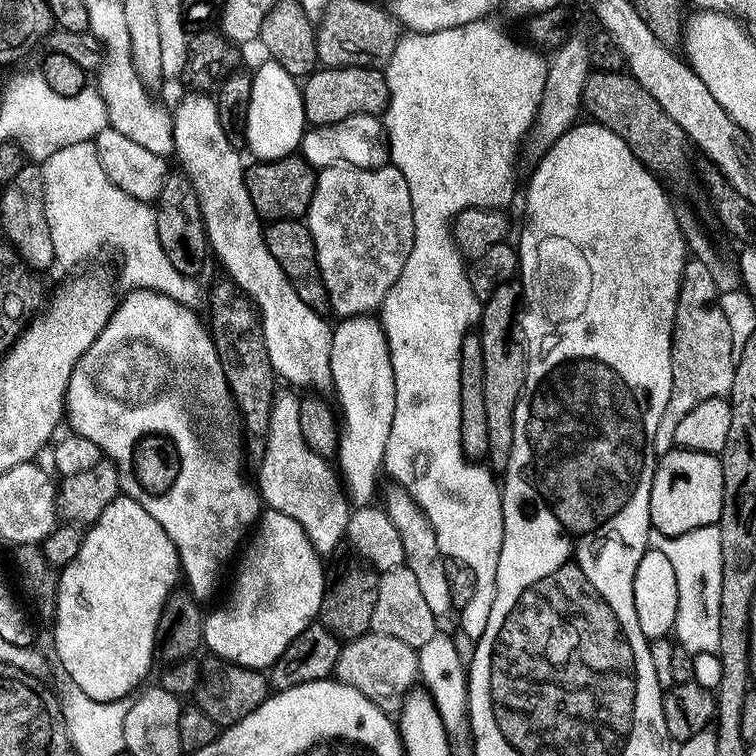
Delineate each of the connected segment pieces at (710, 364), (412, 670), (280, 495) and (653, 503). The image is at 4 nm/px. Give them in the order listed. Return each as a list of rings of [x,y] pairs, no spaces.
[[[689,259],[684,266],[684,281],[680,283],[680,297],[676,303],[676,326],[672,330],[672,393],[666,413],[669,421],[682,419],[698,402],[731,393],[734,367],[732,334],[734,327],[727,321],[726,315],[720,308],[714,278],[710,276],[710,272],[702,262]]]
[[[371,630],[341,647],[334,673],[335,679],[346,686],[354,686],[354,690],[370,698],[374,706],[389,714],[399,713],[404,699],[417,687],[419,675],[417,649],[411,648],[406,642],[398,642],[398,638],[390,638]]]
[[[282,392],[275,393],[275,400],[272,404],[272,418],[269,422],[269,432],[265,454],[260,467],[261,476],[258,479],[258,488],[266,501],[267,507],[276,508],[282,514],[289,515],[302,526],[302,530],[308,535],[309,541],[320,554],[332,552],[339,546],[340,540],[345,539],[348,531],[348,518],[350,515],[350,501],[342,491],[342,480],[337,469],[328,465],[329,461],[312,451],[307,439],[304,438],[300,429],[300,400],[297,393]]]
[[[677,447],[676,452],[668,452],[656,461],[656,472],[650,486],[650,522],[661,537],[681,536],[695,528],[719,525],[724,501],[724,466],[719,455],[711,452],[695,452],[689,448]]]

